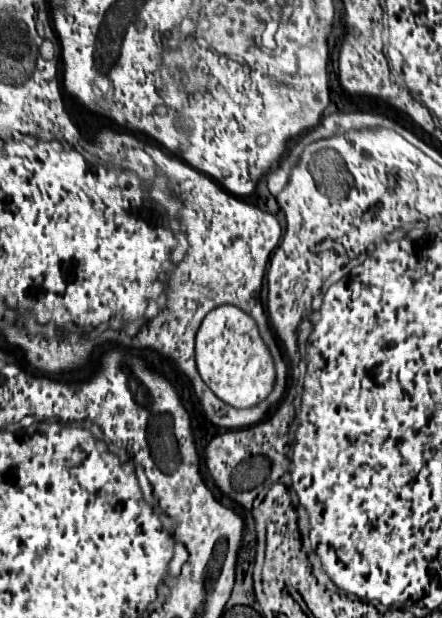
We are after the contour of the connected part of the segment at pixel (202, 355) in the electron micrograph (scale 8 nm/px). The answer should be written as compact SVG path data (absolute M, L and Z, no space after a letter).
M231 304L211 310L201 322L195 340L195 360L203 382L215 396L235 408L249 408L251 404L261 402L275 382L275 368L255 320Z

